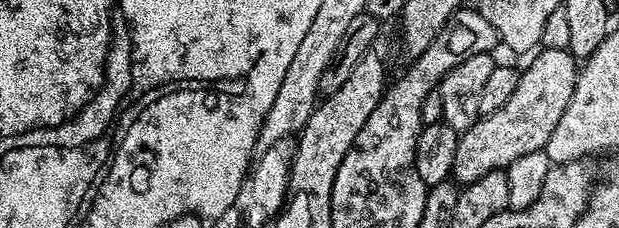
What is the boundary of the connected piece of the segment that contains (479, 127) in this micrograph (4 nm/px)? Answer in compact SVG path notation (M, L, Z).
M541 49L533 57L529 68L521 71L519 85L515 93L511 93L507 105L495 109L495 113L482 115L471 129L460 132L452 173L458 184L474 183L492 171L505 171L519 161L519 157L544 151L555 125L559 125L559 117L563 117L575 93L579 63L568 50Z

